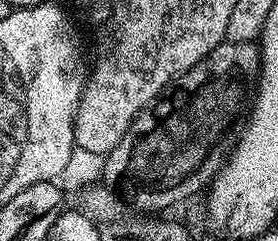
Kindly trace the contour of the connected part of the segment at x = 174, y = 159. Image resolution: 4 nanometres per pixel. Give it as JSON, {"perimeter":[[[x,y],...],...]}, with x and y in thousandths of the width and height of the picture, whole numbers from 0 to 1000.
{"perimeter":[[[795,174],[755,228],[734,249],[719,249],[719,266],[705,266],[669,307],[647,311],[637,340],[622,344],[622,353],[608,361],[604,382],[586,386],[583,402],[572,407],[565,423],[529,440],[511,469],[489,481],[489,498],[460,531],[446,581],[432,581],[432,598],[417,598],[417,614],[403,614],[403,631],[378,643],[378,751],[392,759],[457,842],[468,834],[496,871],[597,871],[608,855],[626,855],[637,838],[655,838],[665,822],[683,822],[694,805],[719,801],[723,788],[730,801],[730,793],[752,776],[755,759],[770,751],[773,722],[813,685],[813,660],[824,656],[831,622],[856,602],[856,564],[881,527],[917,386],[928,369],[928,315],[939,282],[942,228],[932,195],[917,187],[914,174]]]}

